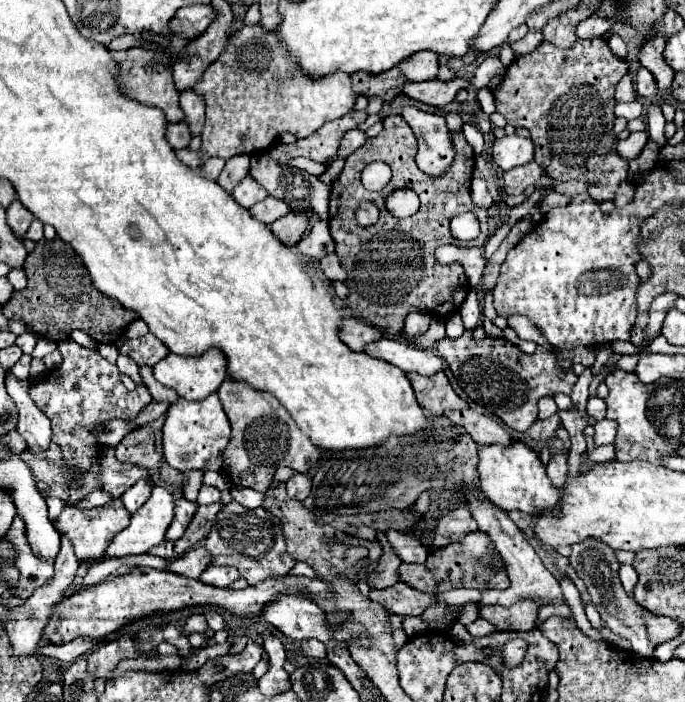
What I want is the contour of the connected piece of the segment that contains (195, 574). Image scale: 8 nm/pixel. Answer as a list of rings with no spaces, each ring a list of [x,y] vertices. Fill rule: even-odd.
[[[195,547],[191,551],[187,551],[183,557],[175,559],[167,569],[179,575],[185,575],[189,579],[199,579],[201,571],[205,571],[205,567],[209,567],[209,551],[205,551],[205,547]]]

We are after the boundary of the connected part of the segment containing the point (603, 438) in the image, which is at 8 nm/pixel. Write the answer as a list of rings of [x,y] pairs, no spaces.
[[[598,420],[594,425],[593,436],[595,446],[613,443],[617,433],[617,423],[613,420]]]

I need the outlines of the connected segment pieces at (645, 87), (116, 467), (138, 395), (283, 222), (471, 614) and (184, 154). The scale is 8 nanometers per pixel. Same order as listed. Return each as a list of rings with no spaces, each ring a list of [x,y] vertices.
[[[641,67],[637,73],[635,73],[635,91],[639,97],[643,99],[653,99],[657,95],[657,85],[655,85],[655,79],[653,75]]]
[[[107,449],[99,461],[101,461],[101,485],[113,497],[121,497],[139,479],[151,479],[147,469],[119,463],[113,455],[113,449]]]
[[[71,339],[61,341],[57,349],[63,355],[61,367],[49,371],[45,383],[43,379],[35,383],[29,395],[33,403],[49,417],[53,427],[53,443],[61,445],[67,465],[71,469],[83,471],[83,467],[89,469],[91,457],[101,453],[101,447],[91,435],[93,423],[103,423],[109,419],[131,421],[153,399],[143,383],[135,385],[135,389],[127,389],[121,381],[121,373],[117,365],[111,365],[98,350],[83,349]]]
[[[287,213],[283,219],[277,219],[275,223],[271,223],[271,231],[273,235],[285,243],[287,247],[293,247],[305,233],[307,229],[307,217],[301,213]]]
[[[469,602],[464,605],[463,610],[458,616],[457,621],[466,627],[478,618],[478,610],[475,602]]]
[[[179,149],[179,151],[175,151],[175,155],[177,155],[177,159],[179,159],[183,165],[187,165],[187,167],[191,167],[191,169],[197,169],[197,167],[199,167],[199,155],[197,155],[197,151]]]

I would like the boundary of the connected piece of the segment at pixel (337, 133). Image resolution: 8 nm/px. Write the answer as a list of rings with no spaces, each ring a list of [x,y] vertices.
[[[351,111],[341,119],[325,123],[313,135],[309,135],[305,139],[297,139],[293,145],[283,145],[283,143],[273,145],[269,149],[269,155],[277,163],[287,163],[289,159],[295,159],[295,157],[309,157],[319,163],[335,159],[341,137],[349,129],[357,129],[367,119],[367,115],[369,115],[367,111]]]

